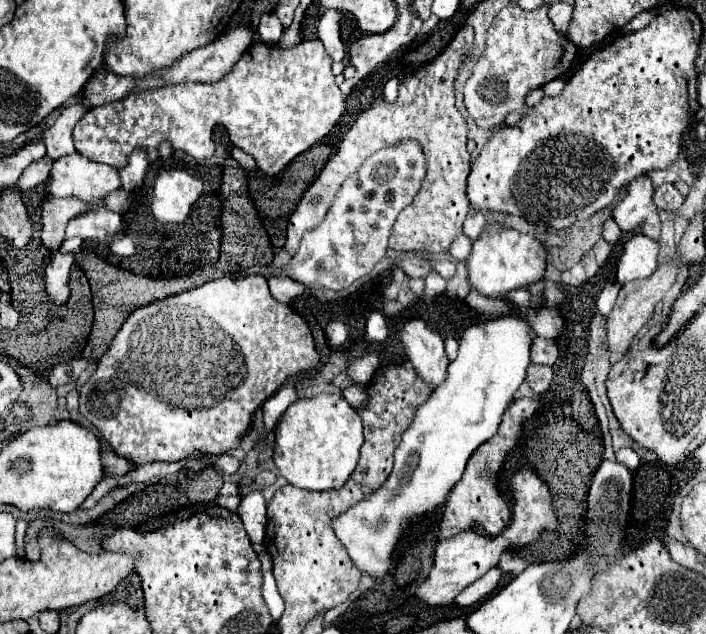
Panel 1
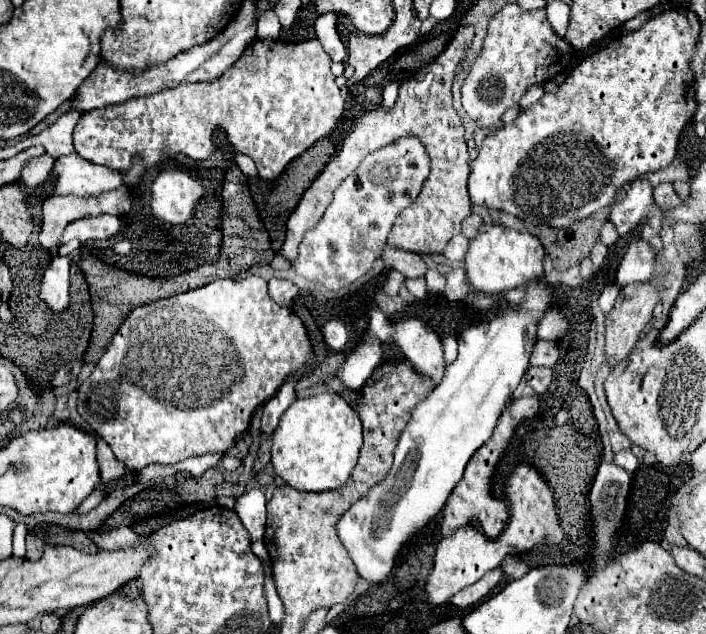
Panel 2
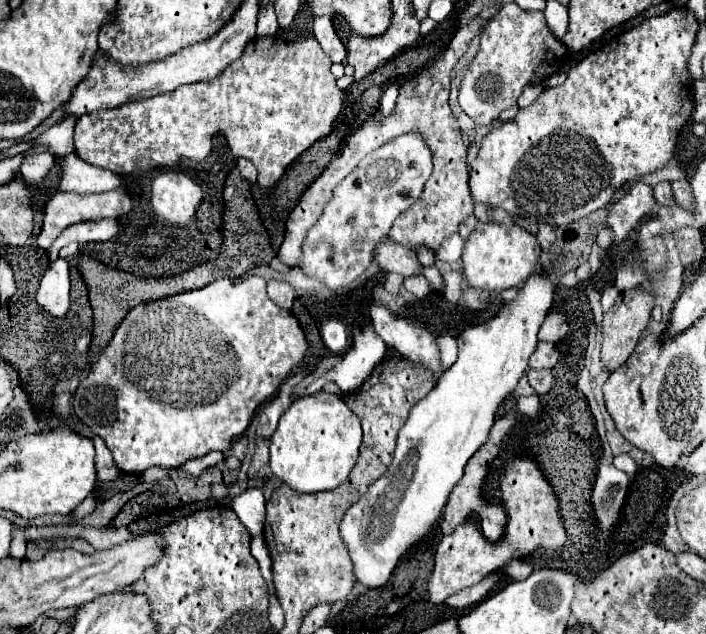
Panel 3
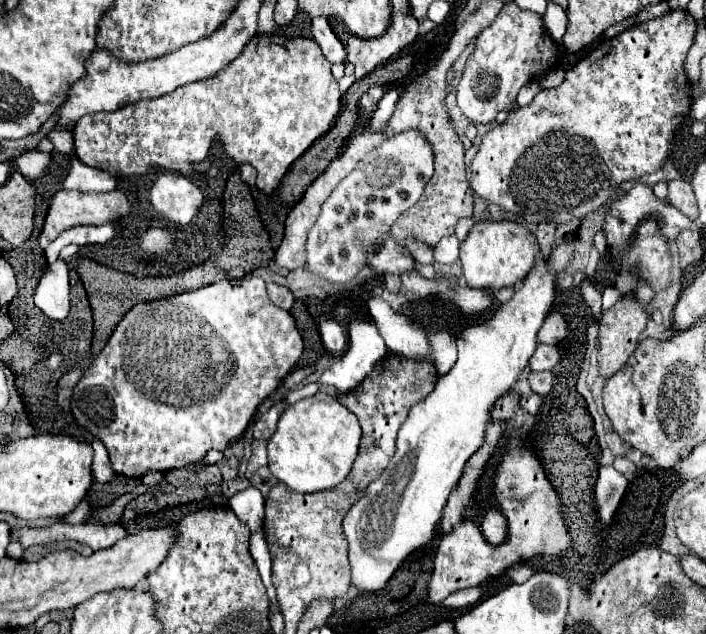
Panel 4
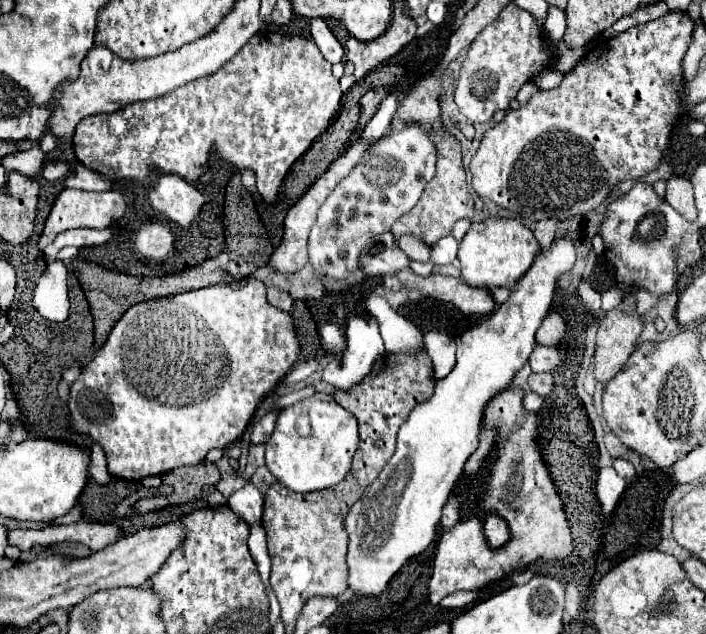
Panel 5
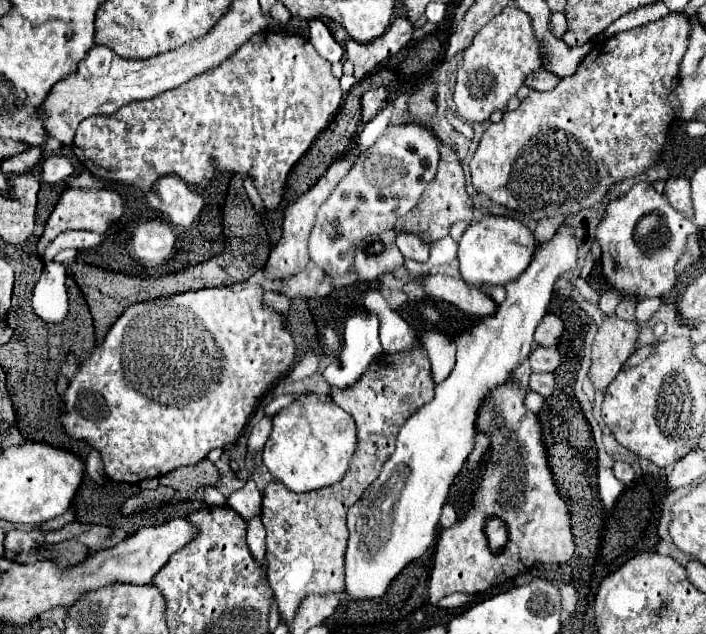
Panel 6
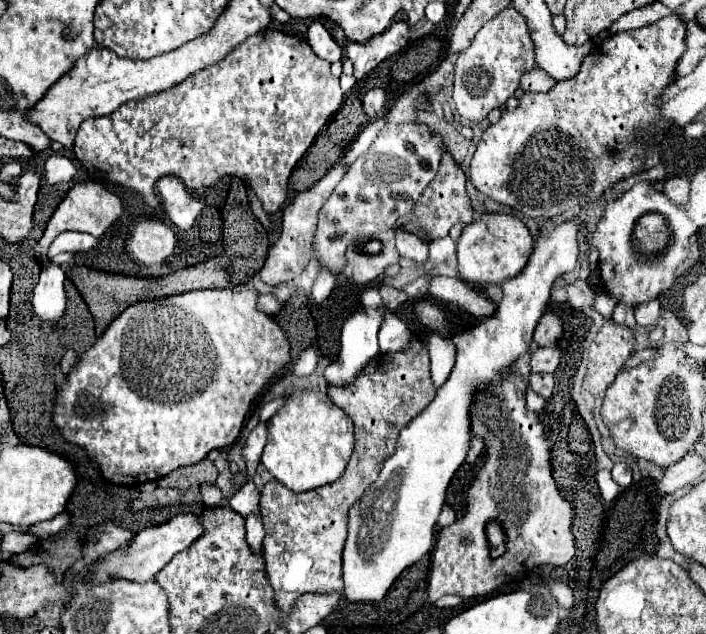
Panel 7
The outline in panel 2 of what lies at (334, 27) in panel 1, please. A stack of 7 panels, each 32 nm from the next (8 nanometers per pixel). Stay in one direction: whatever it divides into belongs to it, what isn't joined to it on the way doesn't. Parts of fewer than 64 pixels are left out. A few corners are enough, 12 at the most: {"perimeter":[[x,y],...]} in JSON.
{"perimeter":[[338,14],[316,20],[316,36],[335,63],[348,53],[336,26]]}

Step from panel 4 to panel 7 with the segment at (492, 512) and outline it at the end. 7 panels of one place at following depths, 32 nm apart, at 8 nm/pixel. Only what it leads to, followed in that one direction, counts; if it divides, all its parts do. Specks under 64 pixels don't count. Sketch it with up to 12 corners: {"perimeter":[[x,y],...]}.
{"perimeter":[[498,520],[488,524],[490,546],[506,542],[504,528]]}

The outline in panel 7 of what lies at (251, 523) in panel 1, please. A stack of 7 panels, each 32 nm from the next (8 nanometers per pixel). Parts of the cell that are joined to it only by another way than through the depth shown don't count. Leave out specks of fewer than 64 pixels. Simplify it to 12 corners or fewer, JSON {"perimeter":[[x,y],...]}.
{"perimeter":[[246,482],[230,506],[244,518],[260,508],[260,492]]}

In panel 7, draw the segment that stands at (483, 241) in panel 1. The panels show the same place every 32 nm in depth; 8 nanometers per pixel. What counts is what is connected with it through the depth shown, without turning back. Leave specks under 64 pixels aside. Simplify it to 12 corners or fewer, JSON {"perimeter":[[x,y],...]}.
{"perimeter":[[482,214],[456,242],[468,284],[518,276],[534,250],[522,220]]}

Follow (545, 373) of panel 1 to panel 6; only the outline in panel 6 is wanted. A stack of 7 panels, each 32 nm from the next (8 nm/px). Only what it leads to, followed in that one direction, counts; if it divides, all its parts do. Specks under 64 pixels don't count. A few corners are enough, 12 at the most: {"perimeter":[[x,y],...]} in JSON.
{"perimeter":[[532,374],[530,390],[544,400],[552,396],[556,384],[552,374]]}

